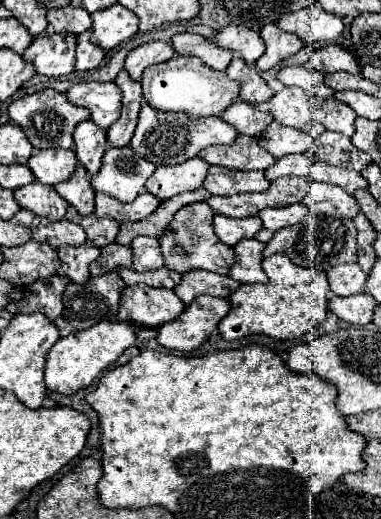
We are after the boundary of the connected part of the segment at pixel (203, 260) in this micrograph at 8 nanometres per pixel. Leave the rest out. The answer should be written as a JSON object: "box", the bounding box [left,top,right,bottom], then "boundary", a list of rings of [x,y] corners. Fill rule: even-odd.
{"box":[160,203,234,275],"boundary":[[[190,203],[174,215],[170,227],[166,227],[166,233],[160,237],[162,255],[168,269],[178,271],[180,275],[188,273],[190,269],[206,269],[220,275],[228,275],[234,263],[234,251],[230,245],[222,243],[216,237],[212,229],[212,217],[214,213],[210,211],[208,203]]]}

